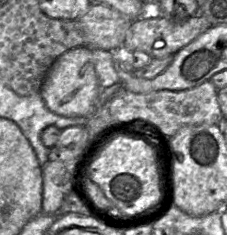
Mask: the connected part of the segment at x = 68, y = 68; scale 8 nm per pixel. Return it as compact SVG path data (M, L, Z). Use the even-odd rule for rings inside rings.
M88 46L72 48L60 55L50 67L39 90L47 108L61 116L89 116L100 93L93 63L93 49Z

